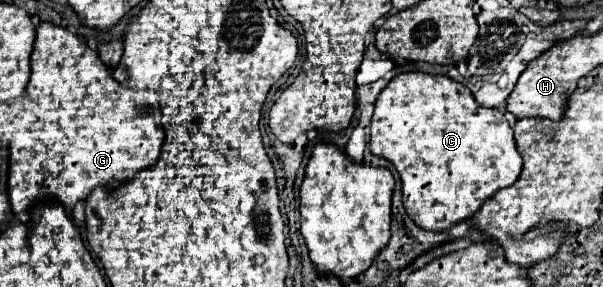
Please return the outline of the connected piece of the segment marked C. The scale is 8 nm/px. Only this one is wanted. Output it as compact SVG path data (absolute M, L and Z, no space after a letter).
M403 72L403 74L397 74L395 78L391 78L391 82L379 92L379 96L375 100L375 112L373 112L373 120L371 120L371 152L393 162L393 166L397 168L397 172L401 176L401 184L403 184L403 206L405 206L407 214L415 220L415 224L419 224L421 228L427 228L427 230L447 230L449 226L471 218L487 198L491 198L497 190L511 186L521 172L521 156L515 148L513 130L511 130L509 122L505 120L505 116L497 108L479 106L473 98L471 90L465 84L451 80L447 76L441 76L441 74L433 76L433 74L425 74L425 72Z

